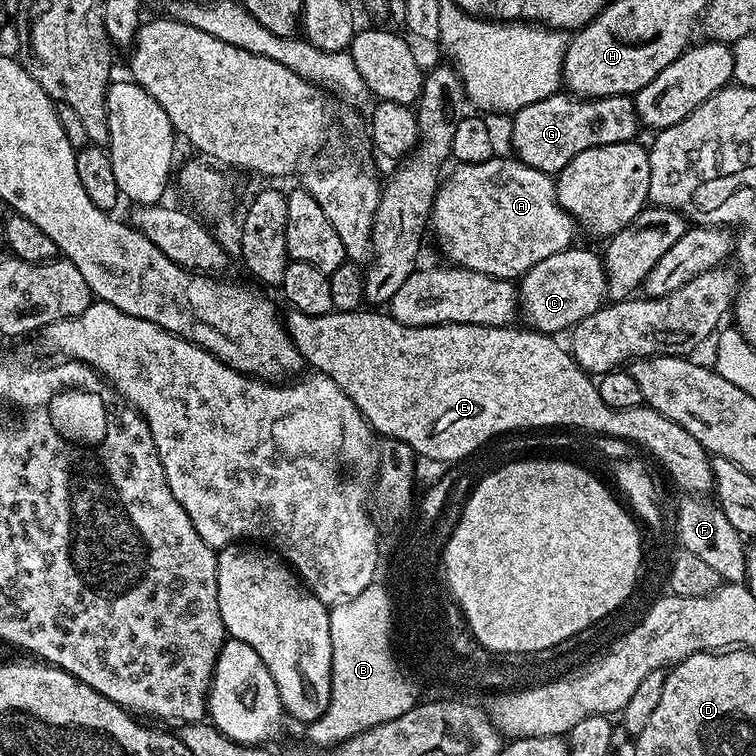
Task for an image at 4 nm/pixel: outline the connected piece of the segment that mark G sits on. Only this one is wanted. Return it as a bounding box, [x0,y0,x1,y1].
[511,91,642,174]

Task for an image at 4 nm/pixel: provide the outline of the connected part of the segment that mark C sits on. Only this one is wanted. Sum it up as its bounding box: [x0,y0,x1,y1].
[518,248,608,334]

